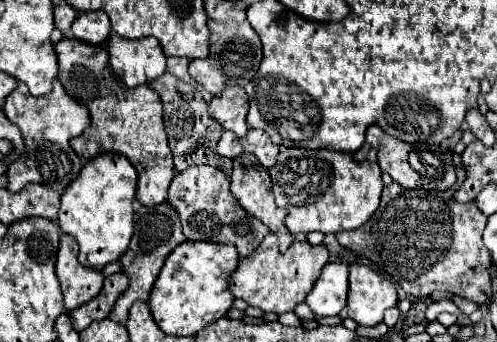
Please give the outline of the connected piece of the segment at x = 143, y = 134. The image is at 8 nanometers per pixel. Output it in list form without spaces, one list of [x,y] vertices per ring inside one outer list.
[[[64,37],[54,45],[54,49],[60,65],[58,79],[62,81],[66,93],[72,93],[72,97],[86,105],[92,115],[90,127],[80,137],[72,139],[72,149],[84,159],[92,159],[106,151],[126,155],[138,171],[136,199],[146,207],[164,203],[168,187],[174,179],[174,163],[162,123],[162,101],[158,93],[148,85],[128,89],[114,79],[108,69],[104,71],[102,45],[90,45],[74,37]]]

